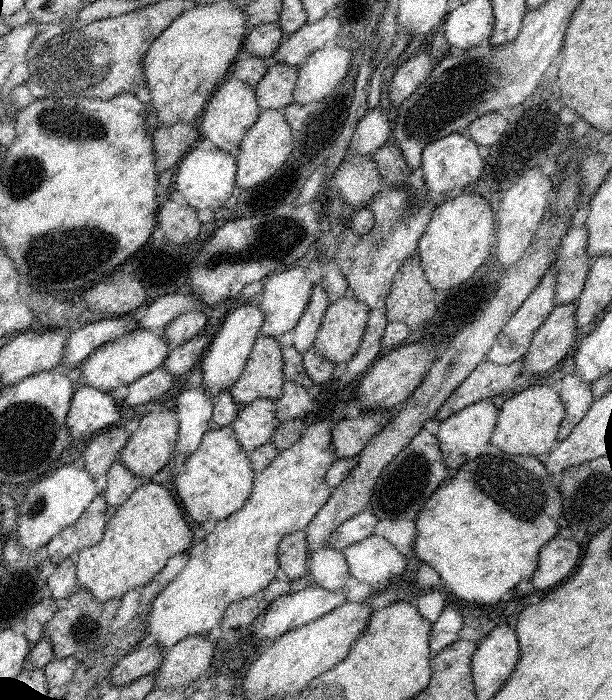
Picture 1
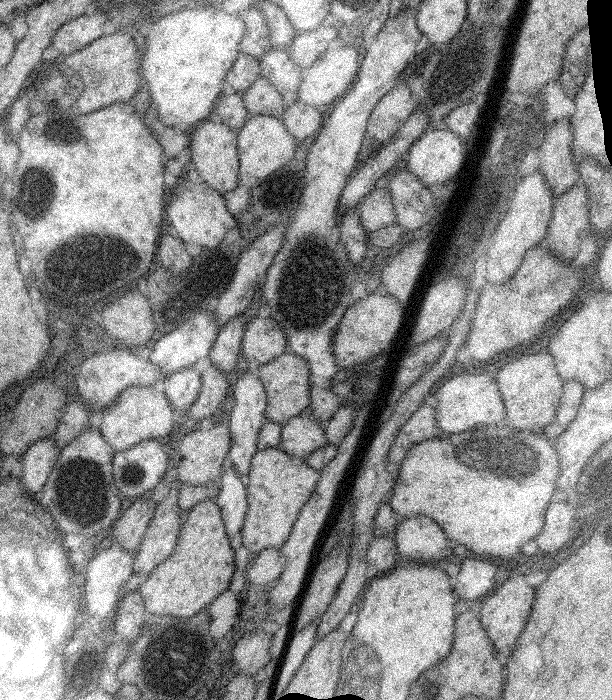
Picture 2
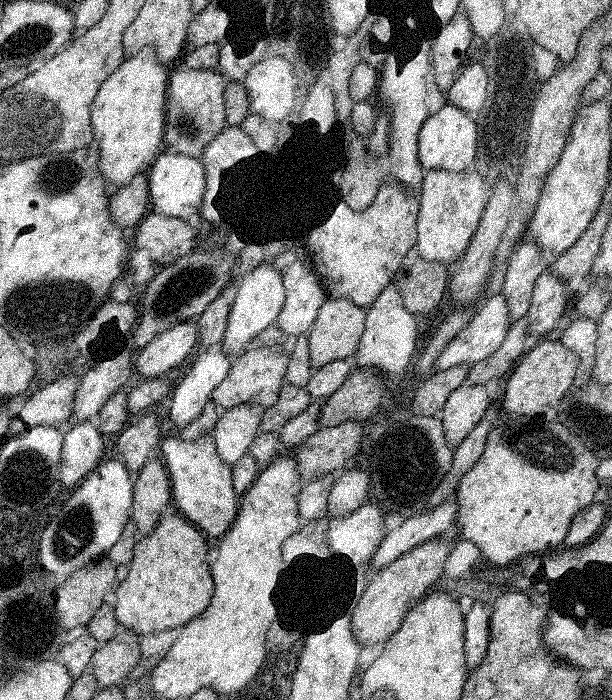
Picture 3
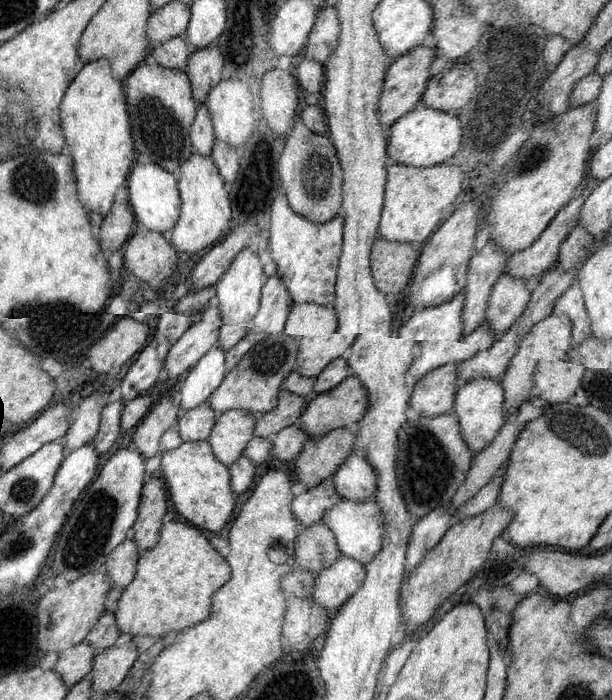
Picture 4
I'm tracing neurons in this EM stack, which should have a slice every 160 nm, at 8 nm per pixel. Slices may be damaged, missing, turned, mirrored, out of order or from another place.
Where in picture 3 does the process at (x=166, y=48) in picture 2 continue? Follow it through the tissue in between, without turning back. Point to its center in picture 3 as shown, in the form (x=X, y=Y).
(x=130, y=113)

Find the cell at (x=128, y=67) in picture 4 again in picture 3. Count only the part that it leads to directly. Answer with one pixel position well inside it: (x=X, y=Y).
(x=166, y=17)

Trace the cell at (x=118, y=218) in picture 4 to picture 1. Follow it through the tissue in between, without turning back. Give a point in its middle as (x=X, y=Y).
(x=171, y=144)

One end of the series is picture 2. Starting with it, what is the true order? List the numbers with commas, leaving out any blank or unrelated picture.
2, 1, 3, 4

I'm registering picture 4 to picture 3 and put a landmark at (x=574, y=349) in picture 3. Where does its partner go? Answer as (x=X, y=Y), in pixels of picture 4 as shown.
(x=566, y=326)

